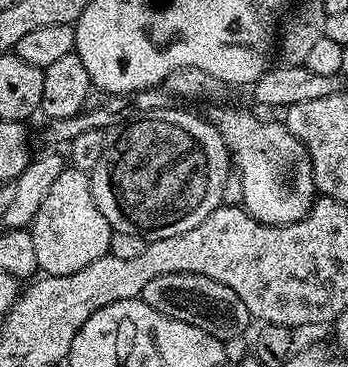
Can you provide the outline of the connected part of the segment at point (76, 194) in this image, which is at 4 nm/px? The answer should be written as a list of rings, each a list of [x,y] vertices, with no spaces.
[[[73,166],[65,168],[60,178],[56,178],[44,202],[40,202],[40,210],[36,210],[36,218],[29,229],[36,245],[38,267],[48,276],[76,274],[76,270],[84,270],[84,266],[96,262],[110,251],[112,229],[108,218],[100,214],[92,198],[89,175]]]

